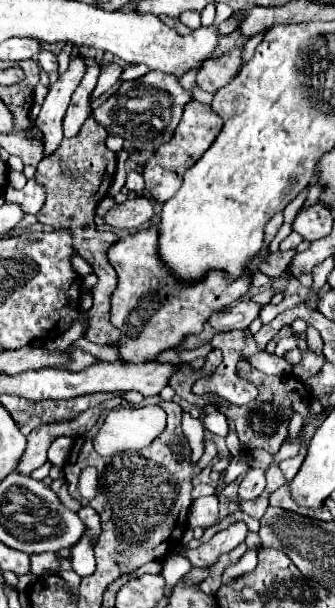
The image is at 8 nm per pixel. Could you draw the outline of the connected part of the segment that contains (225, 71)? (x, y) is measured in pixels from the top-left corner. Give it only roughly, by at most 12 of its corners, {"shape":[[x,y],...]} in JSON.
{"shape":[[242,48],[208,60],[196,86],[216,92],[240,70]]}

